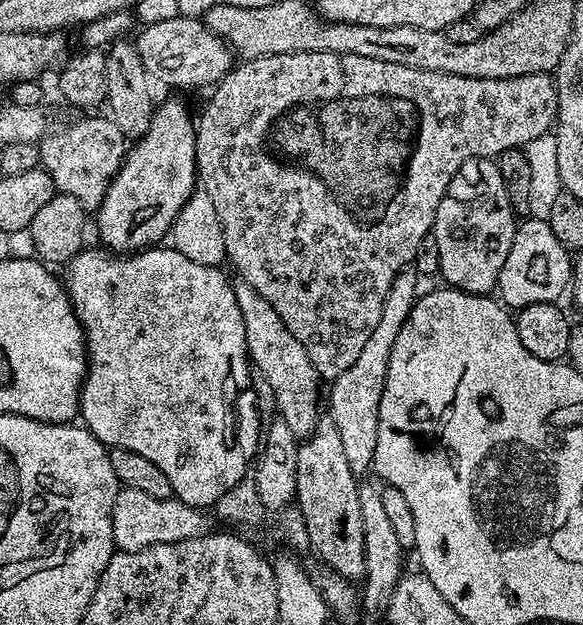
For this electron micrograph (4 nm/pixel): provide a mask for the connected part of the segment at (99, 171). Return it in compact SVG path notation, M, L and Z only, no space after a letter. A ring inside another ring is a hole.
M96 115L93 119L80 119L69 127L60 127L49 130L38 144L40 148L40 162L43 170L50 173L57 192L79 199L85 212L95 212L100 202L104 199L106 189L112 183L112 178L118 173L120 166L124 164L126 154L126 140L121 129L112 118Z

